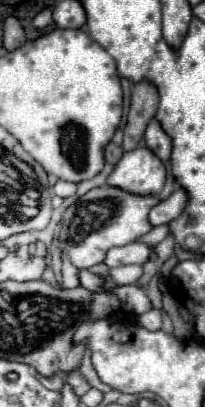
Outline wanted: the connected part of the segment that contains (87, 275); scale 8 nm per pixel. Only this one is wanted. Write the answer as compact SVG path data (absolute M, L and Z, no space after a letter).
M81 270L81 272L79 272L79 282L81 282L81 286L87 288L87 290L103 292L103 288L101 288L101 278L95 276L95 274L91 274L89 270Z

